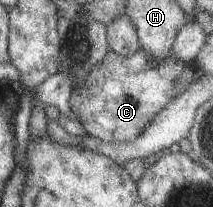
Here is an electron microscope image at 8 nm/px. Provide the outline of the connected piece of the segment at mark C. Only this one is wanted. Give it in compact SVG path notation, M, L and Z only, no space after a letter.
M140 47L126 57L107 51L102 59L90 69L89 74L85 77L85 84L82 84L81 88L71 89L69 108L77 121L81 123L81 129L96 141L104 143L131 142L144 131L149 121L172 98L176 97L172 94L174 82L186 65L188 63L177 60L172 55L171 49L170 54L163 59L163 62L157 62L156 58L151 60L151 55L141 50Z

